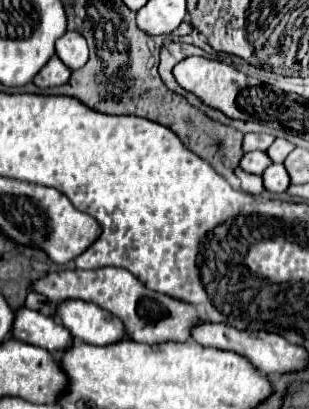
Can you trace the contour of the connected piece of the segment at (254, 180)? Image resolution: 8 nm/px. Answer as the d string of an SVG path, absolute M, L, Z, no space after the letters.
M235 168L235 174L241 180L241 190L245 190L249 194L261 194L263 192L263 180L261 180L261 176L249 174L249 172L241 170L241 168Z

